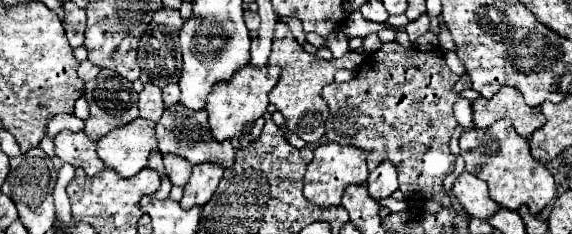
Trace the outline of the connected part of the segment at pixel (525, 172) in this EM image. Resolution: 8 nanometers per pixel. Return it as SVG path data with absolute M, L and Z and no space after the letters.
M508 118L494 122L486 130L476 128L474 132L462 134L460 154L466 162L466 170L486 180L490 188L490 198L508 210L518 210L520 206L528 206L532 214L538 214L556 194L554 176L542 162L532 158L528 140L514 132L514 126Z

